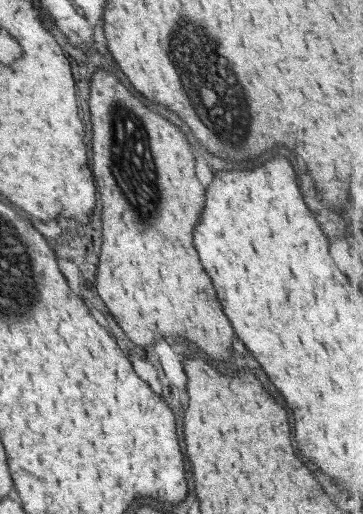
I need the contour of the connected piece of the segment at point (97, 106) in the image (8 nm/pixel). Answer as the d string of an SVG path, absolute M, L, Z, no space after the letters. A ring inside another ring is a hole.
M98 69L93 74L91 80L92 94L90 94L90 118L92 118L92 124L94 124L94 144L92 144L92 172L94 172L94 178L96 186L98 186L98 192L100 192L100 200L102 200L102 226L104 226L102 248L97 265L97 279L95 285L97 288L97 294L107 306L107 309L111 312L111 315L118 322L118 326L126 333L126 336L131 340L133 344L136 344L139 351L145 350L147 346L155 344L156 338L163 338L172 344L192 344L194 348L200 348L208 358L216 360L216 362L226 362L230 356L232 356L232 336L234 336L234 330L228 322L228 318L224 316L222 312L222 306L216 298L216 292L214 292L214 286L208 278L208 274L204 272L200 260L198 260L198 252L192 244L192 232L194 232L194 226L198 224L200 220L201 212L205 207L205 190L204 187L198 181L196 177L196 166L194 154L190 151L190 143L186 140L186 136L176 125L170 123L164 117L158 116L156 112L150 110L148 106L142 103L142 99L138 96L132 95L130 90L126 89L122 83L118 80L114 73L106 71L105 69Z

